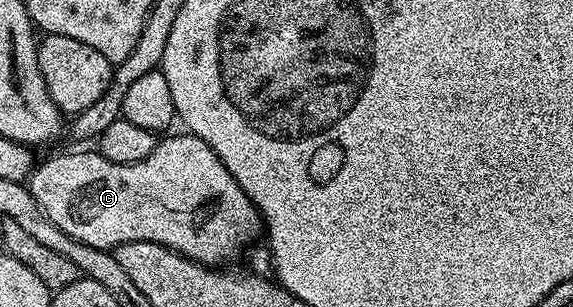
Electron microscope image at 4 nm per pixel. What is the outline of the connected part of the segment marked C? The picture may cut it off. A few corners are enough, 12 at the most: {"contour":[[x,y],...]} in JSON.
{"contour":[[196,134],[26,179],[66,236],[219,267],[260,212]]}

